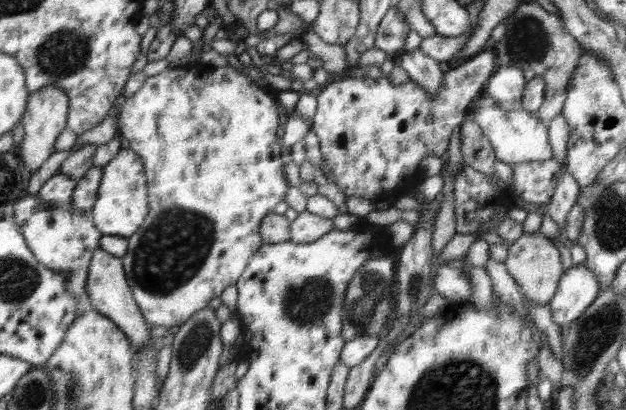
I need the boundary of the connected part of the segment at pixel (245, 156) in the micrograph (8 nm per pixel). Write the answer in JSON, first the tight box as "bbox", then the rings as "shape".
{"bbox":[118,65,288,326],"shape":[[[231,65],[215,68],[213,73],[207,73],[203,77],[195,75],[197,69],[189,69],[185,75],[179,75],[179,67],[165,69],[155,76],[148,77],[143,87],[131,97],[122,100],[122,109],[118,119],[119,131],[129,141],[130,149],[143,161],[148,189],[149,210],[145,221],[137,228],[133,235],[128,237],[129,245],[127,253],[121,257],[125,278],[133,292],[133,299],[137,302],[145,321],[149,325],[180,326],[185,323],[193,313],[207,308],[209,301],[219,297],[229,285],[235,285],[251,256],[263,245],[259,226],[265,215],[273,212],[277,204],[285,198],[288,189],[288,181],[284,173],[284,163],[281,160],[281,142],[276,137],[279,126],[279,112],[273,98],[255,86],[252,80],[237,72]]]}

